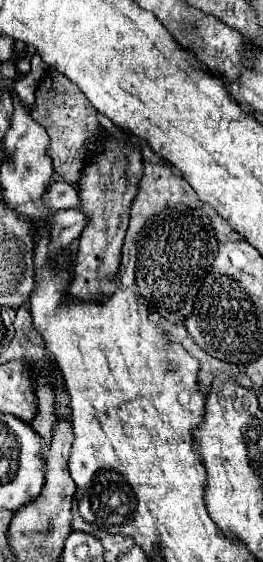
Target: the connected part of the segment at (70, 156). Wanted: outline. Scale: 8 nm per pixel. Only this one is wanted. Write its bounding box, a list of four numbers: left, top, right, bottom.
[31,69,101,185]

